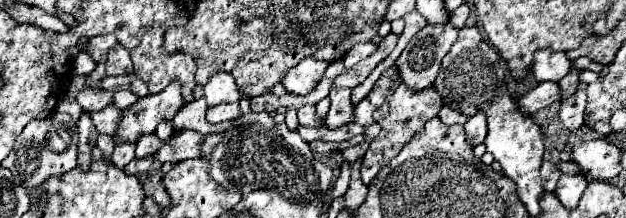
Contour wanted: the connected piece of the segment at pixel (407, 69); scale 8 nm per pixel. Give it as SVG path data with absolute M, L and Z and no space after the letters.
M450 23L442 27L426 25L416 37L410 39L402 55L398 57L400 77L410 89L426 89L432 87L438 73L440 61L450 51L458 35Z

